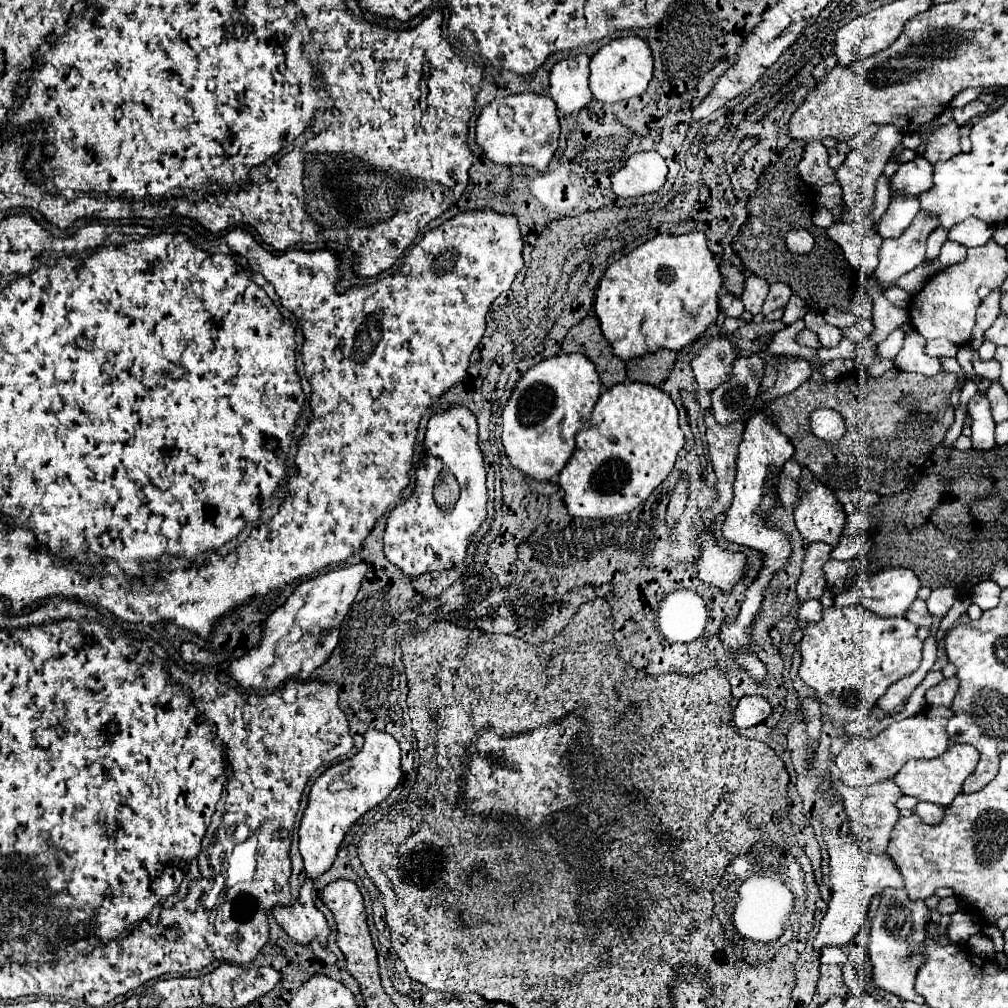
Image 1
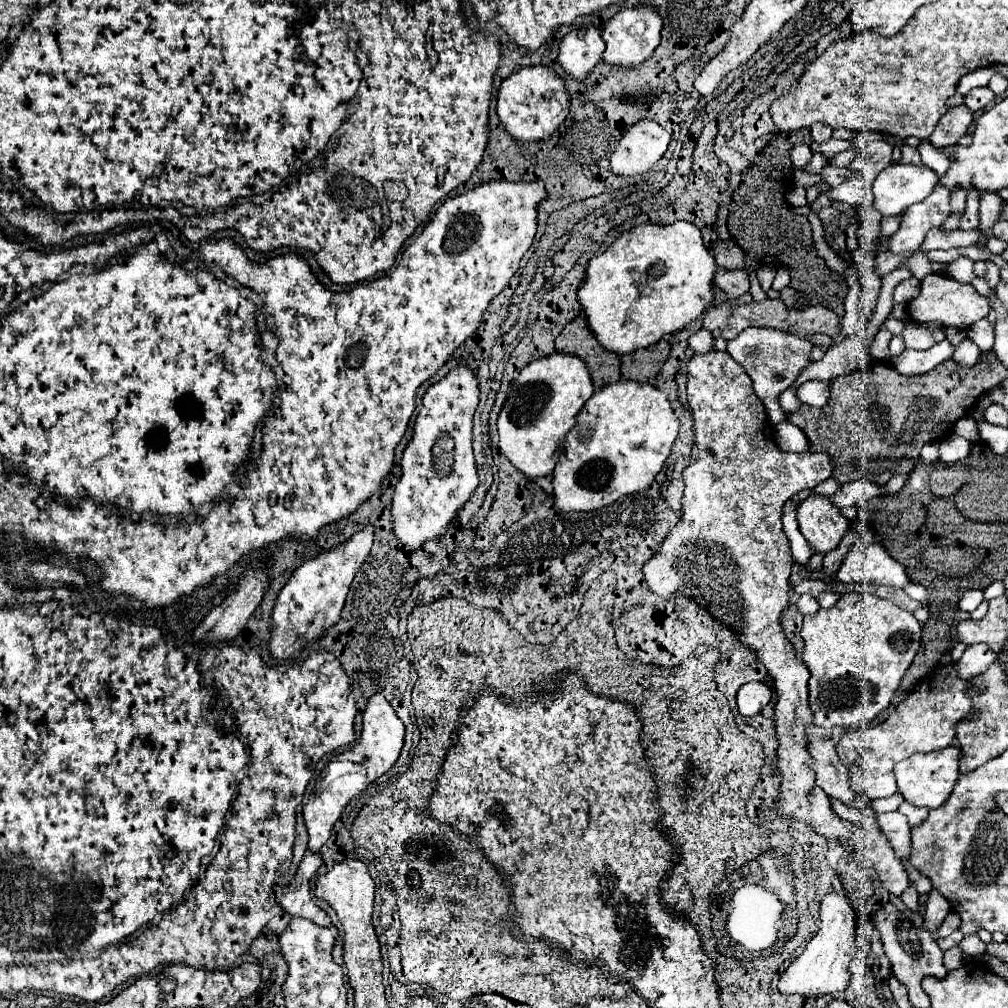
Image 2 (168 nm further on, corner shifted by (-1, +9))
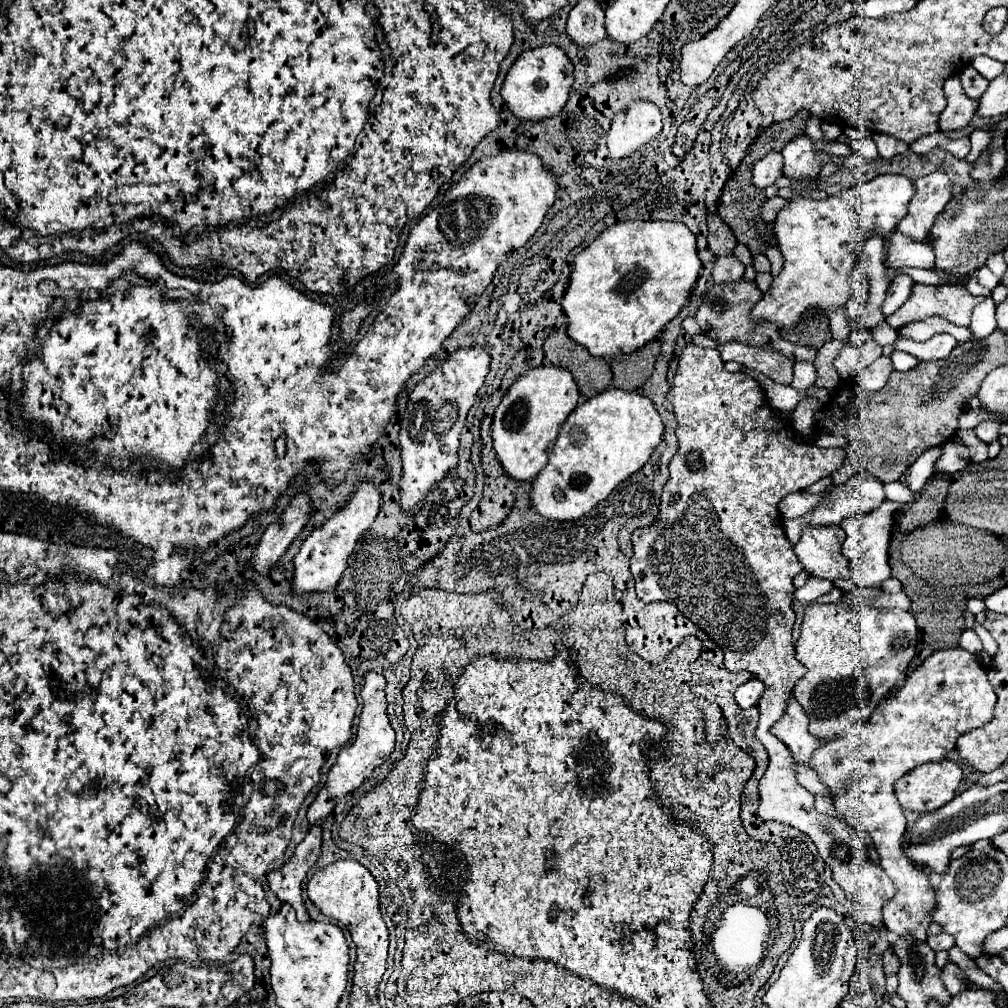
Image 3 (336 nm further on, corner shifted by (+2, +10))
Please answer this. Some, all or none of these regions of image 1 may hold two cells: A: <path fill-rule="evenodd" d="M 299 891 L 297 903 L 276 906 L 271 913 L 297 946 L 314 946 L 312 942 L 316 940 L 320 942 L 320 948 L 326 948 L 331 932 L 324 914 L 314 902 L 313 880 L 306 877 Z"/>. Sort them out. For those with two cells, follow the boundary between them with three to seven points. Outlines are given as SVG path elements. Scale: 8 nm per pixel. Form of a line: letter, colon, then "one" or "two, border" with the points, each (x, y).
A: one

